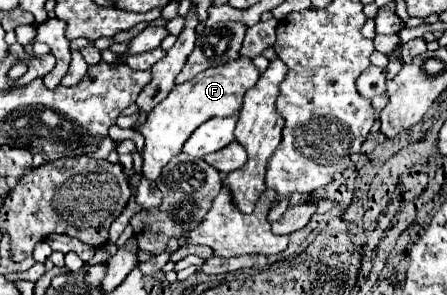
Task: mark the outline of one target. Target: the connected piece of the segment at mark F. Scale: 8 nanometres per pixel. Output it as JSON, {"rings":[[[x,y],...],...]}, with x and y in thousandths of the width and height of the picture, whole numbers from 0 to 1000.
{"rings":[[[535,190],[530,203],[517,203],[508,217],[494,217],[494,224],[477,224],[477,231],[463,231],[454,237],[441,264],[423,271],[423,278],[409,278],[409,285],[391,285],[387,305],[378,312],[378,325],[369,339],[360,339],[342,373],[338,386],[329,393],[329,414],[320,427],[311,427],[311,454],[324,461],[324,508],[320,508],[320,590],[342,617],[347,631],[347,603],[360,590],[360,569],[374,556],[374,542],[383,542],[387,529],[396,529],[414,488],[414,475],[432,454],[436,434],[445,434],[454,414],[463,414],[468,400],[508,400],[517,386],[526,386],[544,346],[544,325],[557,298],[566,298],[579,271],[579,237],[570,231],[570,217],[562,210],[562,197],[548,197],[548,190]]]}

